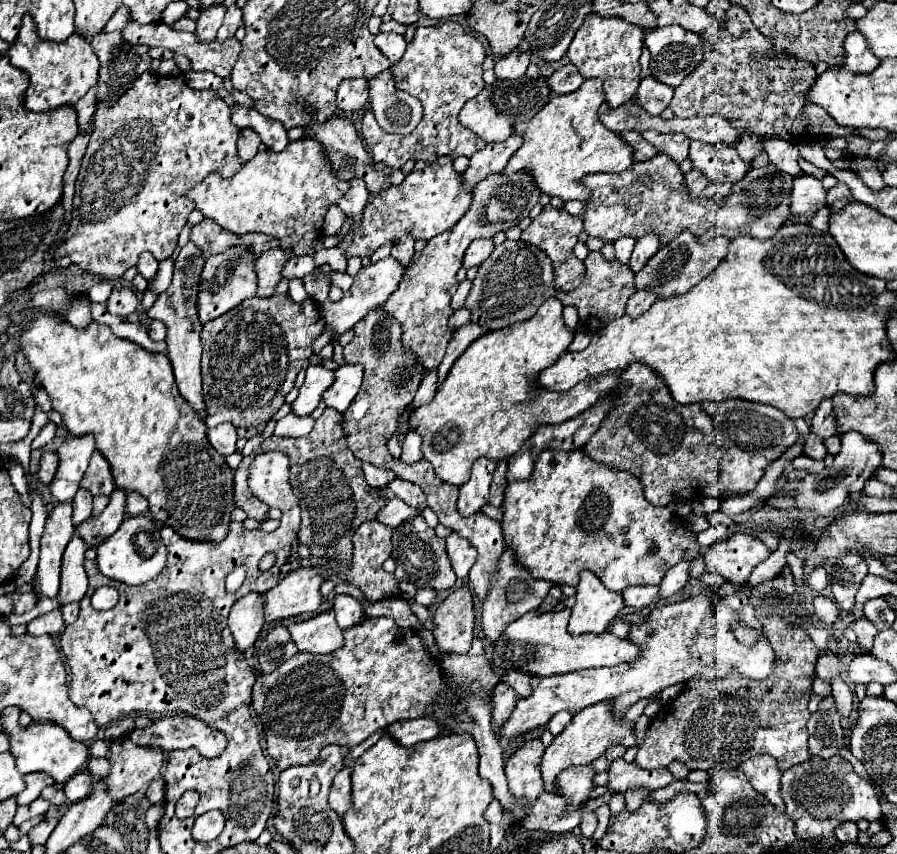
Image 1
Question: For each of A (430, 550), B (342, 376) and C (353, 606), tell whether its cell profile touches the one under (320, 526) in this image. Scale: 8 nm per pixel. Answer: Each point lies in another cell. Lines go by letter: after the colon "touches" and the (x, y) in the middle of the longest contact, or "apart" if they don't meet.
A: apart
B: touches (335, 410)
C: apart

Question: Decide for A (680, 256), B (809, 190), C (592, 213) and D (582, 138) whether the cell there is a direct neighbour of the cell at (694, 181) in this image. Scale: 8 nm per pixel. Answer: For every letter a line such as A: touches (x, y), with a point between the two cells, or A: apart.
A: apart
B: apart
C: touches (688, 192)
D: apart

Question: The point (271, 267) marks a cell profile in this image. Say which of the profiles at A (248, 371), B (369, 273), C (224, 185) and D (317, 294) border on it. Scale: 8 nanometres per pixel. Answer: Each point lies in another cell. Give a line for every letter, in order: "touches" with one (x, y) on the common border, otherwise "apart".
A: touches (266, 296)
B: apart
C: touches (286, 250)
D: apart

